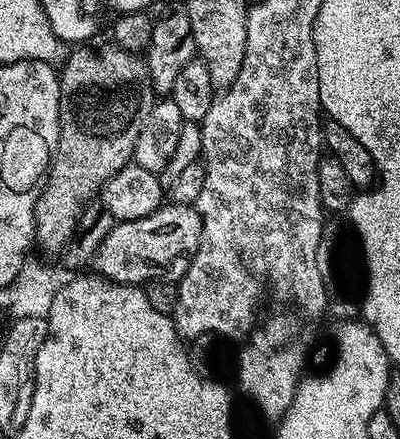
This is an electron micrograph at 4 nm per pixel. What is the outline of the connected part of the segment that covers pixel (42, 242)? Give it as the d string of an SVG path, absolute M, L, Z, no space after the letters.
M109 41L98 47L89 46L93 45L74 46L59 71L59 137L35 205L33 230L36 246L41 246L49 255L60 256L64 252L77 231L77 221L85 208L98 198L101 188L119 173L119 169L129 166L139 129L143 129L143 121L147 121L147 113L151 113L155 102L149 66L140 54L125 51Z

